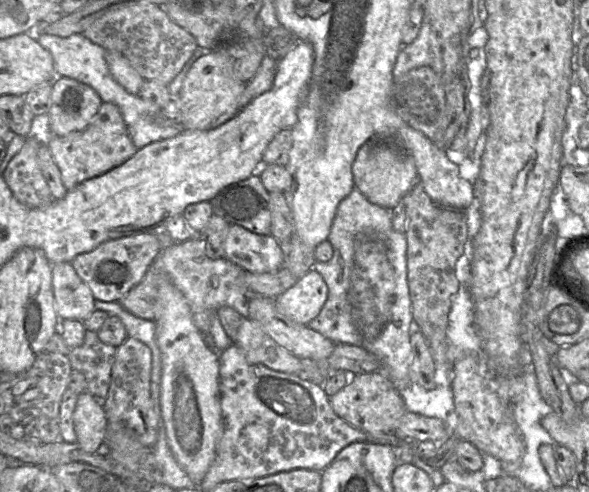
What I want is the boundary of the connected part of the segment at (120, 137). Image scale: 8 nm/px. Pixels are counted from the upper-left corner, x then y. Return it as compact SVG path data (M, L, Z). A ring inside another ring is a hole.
M102 102L97 114L85 129L65 136L52 135L48 147L68 191L88 179L120 166L137 152L119 107L107 102Z

